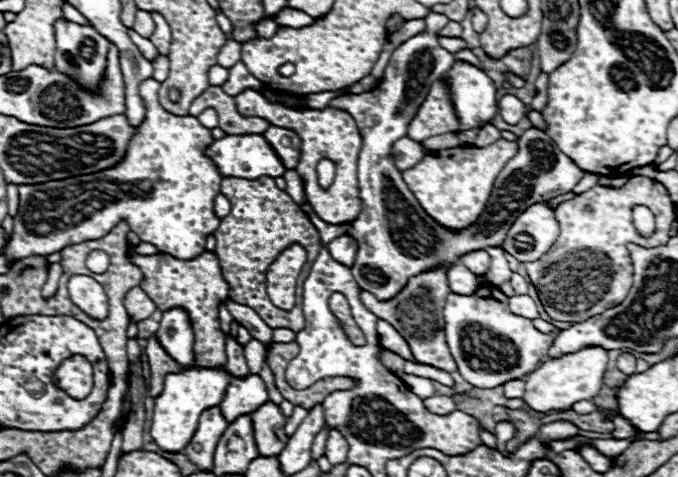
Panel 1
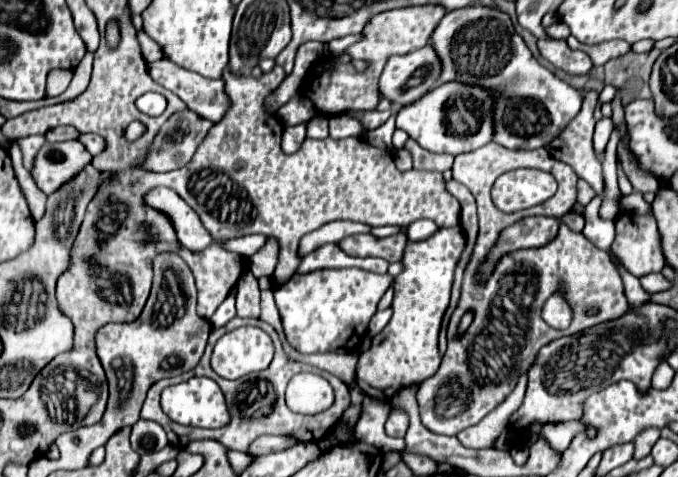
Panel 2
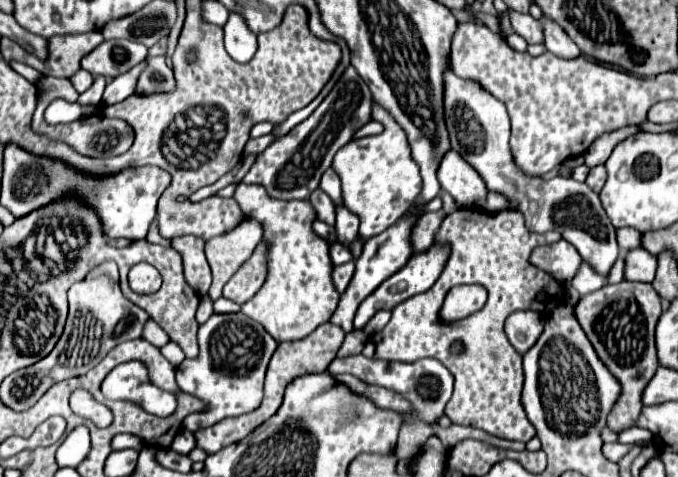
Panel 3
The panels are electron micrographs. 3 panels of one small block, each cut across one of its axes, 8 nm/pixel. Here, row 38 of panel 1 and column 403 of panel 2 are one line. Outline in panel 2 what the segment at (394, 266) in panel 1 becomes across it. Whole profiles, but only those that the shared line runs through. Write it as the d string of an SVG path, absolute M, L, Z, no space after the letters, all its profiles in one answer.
M390 404L390 414L386 420L386 434L394 438L404 438L406 430L408 430L406 410L398 410L394 404Z

